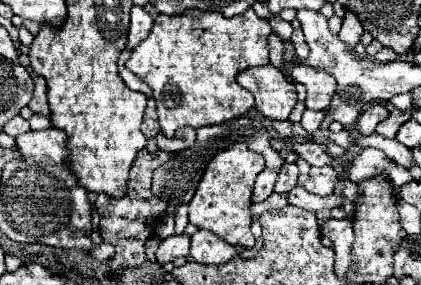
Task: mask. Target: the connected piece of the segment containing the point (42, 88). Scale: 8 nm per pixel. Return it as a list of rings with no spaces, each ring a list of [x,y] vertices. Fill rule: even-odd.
[[[38,74],[32,76],[36,88],[34,88],[34,96],[28,104],[28,108],[36,114],[42,114],[42,116],[50,116],[50,108],[48,108],[48,100],[46,100],[46,80]]]

